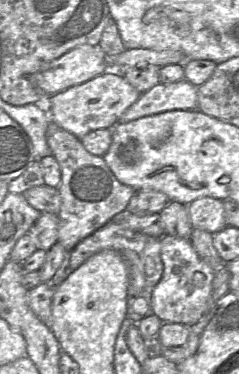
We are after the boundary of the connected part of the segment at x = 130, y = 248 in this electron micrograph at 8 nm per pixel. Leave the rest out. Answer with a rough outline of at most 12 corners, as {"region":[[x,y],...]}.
{"region":[[108,222],[70,253],[76,270],[102,250],[128,273],[126,318],[152,312],[160,238]]}

